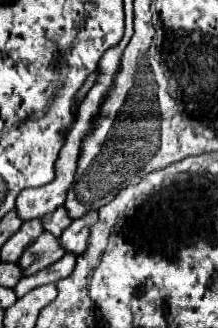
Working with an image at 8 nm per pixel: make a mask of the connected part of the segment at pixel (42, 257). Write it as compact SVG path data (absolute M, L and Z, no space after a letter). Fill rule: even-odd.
M43 232L21 256L19 264L25 270L25 274L35 274L41 268L47 268L49 264L57 262L65 250L61 250L59 238L55 238L51 232Z

